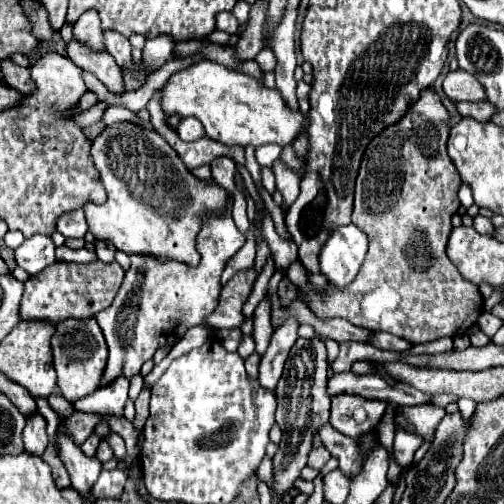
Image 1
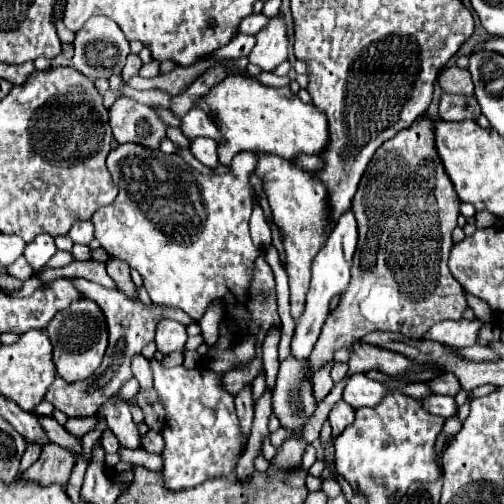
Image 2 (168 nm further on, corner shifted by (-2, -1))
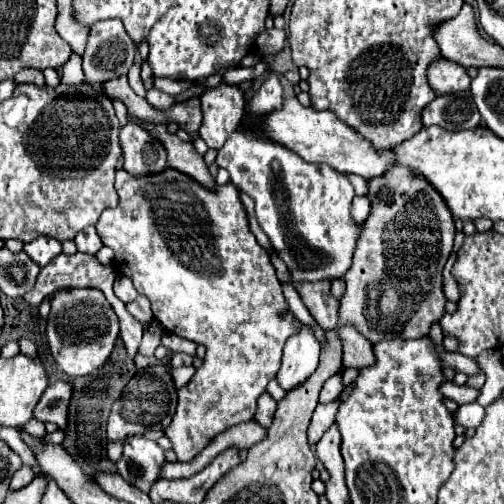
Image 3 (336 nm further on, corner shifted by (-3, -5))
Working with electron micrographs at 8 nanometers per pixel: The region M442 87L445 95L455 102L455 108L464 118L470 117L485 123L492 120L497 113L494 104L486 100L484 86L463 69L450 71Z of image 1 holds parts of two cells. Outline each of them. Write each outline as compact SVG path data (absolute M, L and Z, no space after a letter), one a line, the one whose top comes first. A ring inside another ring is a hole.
M458 69L450 71L442 83L443 91L452 102L478 102L485 101L484 86L472 74Z
M487 100L478 102L459 102L455 103L455 108L464 118L470 117L482 123L492 120L492 117L497 113L494 104L487 102Z

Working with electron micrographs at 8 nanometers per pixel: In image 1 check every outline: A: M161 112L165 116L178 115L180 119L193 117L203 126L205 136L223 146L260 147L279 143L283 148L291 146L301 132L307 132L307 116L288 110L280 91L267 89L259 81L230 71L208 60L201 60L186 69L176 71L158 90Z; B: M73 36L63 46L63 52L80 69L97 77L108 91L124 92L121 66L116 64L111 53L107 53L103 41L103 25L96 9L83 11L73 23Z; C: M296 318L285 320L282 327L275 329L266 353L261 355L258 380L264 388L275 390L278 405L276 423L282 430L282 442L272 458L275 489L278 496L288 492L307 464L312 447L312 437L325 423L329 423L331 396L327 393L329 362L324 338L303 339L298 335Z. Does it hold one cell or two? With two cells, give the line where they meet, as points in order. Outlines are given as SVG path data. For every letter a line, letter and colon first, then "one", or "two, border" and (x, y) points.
A: one
B: two, border (74, 37), (93, 49), (105, 50)
C: two, border (299, 337), (287, 354), (275, 390)

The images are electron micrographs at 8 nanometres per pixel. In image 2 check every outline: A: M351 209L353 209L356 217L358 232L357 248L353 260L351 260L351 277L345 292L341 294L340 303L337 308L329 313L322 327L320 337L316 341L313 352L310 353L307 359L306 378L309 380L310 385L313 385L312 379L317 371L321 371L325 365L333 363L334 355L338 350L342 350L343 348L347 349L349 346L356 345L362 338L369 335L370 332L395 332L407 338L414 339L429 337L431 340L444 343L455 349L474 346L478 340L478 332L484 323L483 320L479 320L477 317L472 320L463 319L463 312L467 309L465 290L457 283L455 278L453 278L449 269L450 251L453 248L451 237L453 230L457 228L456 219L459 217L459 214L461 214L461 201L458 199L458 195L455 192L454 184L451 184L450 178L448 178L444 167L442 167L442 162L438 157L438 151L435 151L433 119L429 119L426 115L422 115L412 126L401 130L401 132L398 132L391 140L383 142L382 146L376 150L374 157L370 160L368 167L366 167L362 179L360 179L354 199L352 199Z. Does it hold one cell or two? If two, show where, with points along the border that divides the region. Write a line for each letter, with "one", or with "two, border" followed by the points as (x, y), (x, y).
A: two, border (462, 319), (441, 319), (425, 333), (426, 336)

